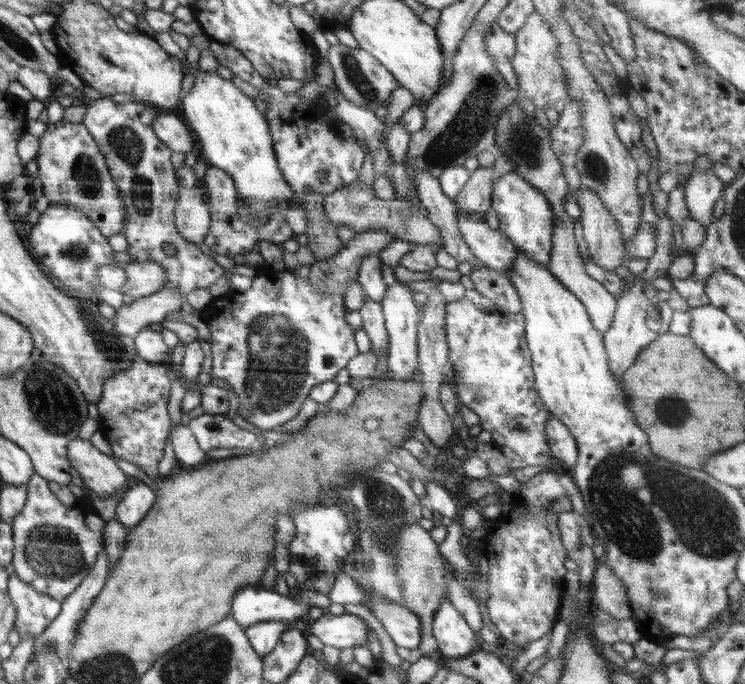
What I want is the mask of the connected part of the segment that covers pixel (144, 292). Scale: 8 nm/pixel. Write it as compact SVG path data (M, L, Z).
M136 261L127 264L126 284L122 286L120 292L128 294L131 300L146 297L162 288L166 277L166 269L160 263L150 261Z

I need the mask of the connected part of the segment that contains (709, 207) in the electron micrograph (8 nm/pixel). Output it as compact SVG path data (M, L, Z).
M698 155L693 163L694 170L685 184L685 206L689 217L698 220L706 230L716 220L712 212L716 201L723 196L726 184L710 171L712 159Z

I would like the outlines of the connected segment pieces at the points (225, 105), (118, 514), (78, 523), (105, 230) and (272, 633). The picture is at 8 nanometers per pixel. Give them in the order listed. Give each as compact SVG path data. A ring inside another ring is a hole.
M196 68L192 88L190 88L190 92L182 96L181 103L184 121L199 136L198 140L202 144L204 156L209 160L208 164L232 175L239 207L244 214L252 215L258 220L265 219L265 212L271 211L274 207L280 207L280 205L289 202L293 198L294 192L282 179L282 174L278 169L268 121L255 104L253 97L249 97L239 88L236 88L232 83L232 79L224 79L216 71L205 72Z
M141 484L134 486L125 491L125 495L116 507L114 517L126 527L126 530L132 529L146 516L154 500L156 500L155 491L150 487Z
M35 470L28 479L27 487L25 505L11 522L14 543L11 563L14 573L36 591L62 601L80 586L90 573L92 563L98 559L106 522L93 511L86 500L78 499L78 504L73 507L64 505L52 493L47 480Z
M61 119L56 123L47 123L46 131L39 136L38 178L42 181L44 194L53 205L67 205L82 212L100 230L101 234L108 239L110 236L121 234L124 225L127 224L127 211L122 201L120 190L109 174L104 155L100 152L98 143L88 132L82 123L66 122Z
M262 621L252 623L244 629L244 632L250 641L250 645L252 645L252 649L262 658L274 649L276 644L280 642L280 636L286 630L290 630L299 624L295 621Z

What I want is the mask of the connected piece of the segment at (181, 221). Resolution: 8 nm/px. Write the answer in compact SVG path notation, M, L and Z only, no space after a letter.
M198 188L182 189L175 207L175 227L185 241L202 244L211 226L211 215Z

